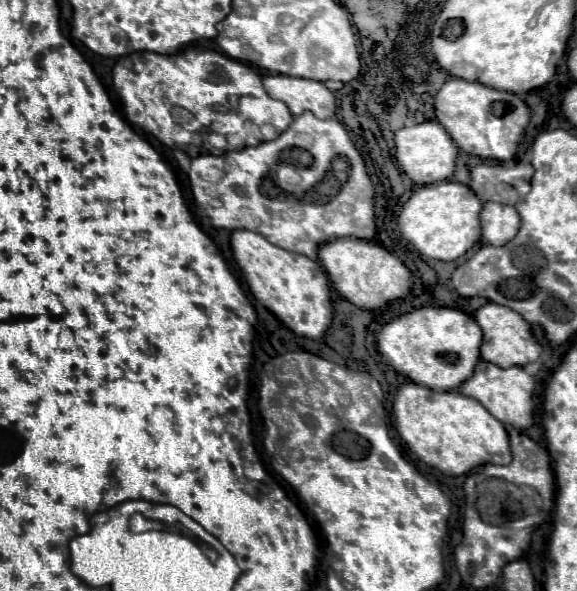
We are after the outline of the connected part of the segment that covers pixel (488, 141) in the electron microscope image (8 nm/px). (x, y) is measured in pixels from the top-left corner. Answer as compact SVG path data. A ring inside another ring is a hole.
M449 79L439 89L439 93L435 95L435 115L459 149L483 159L497 161L513 159L517 145L523 137L523 131L529 123L529 107L515 93L497 91L481 83L469 83L463 79ZM495 103L505 103L503 113L499 113L501 117L493 115Z

